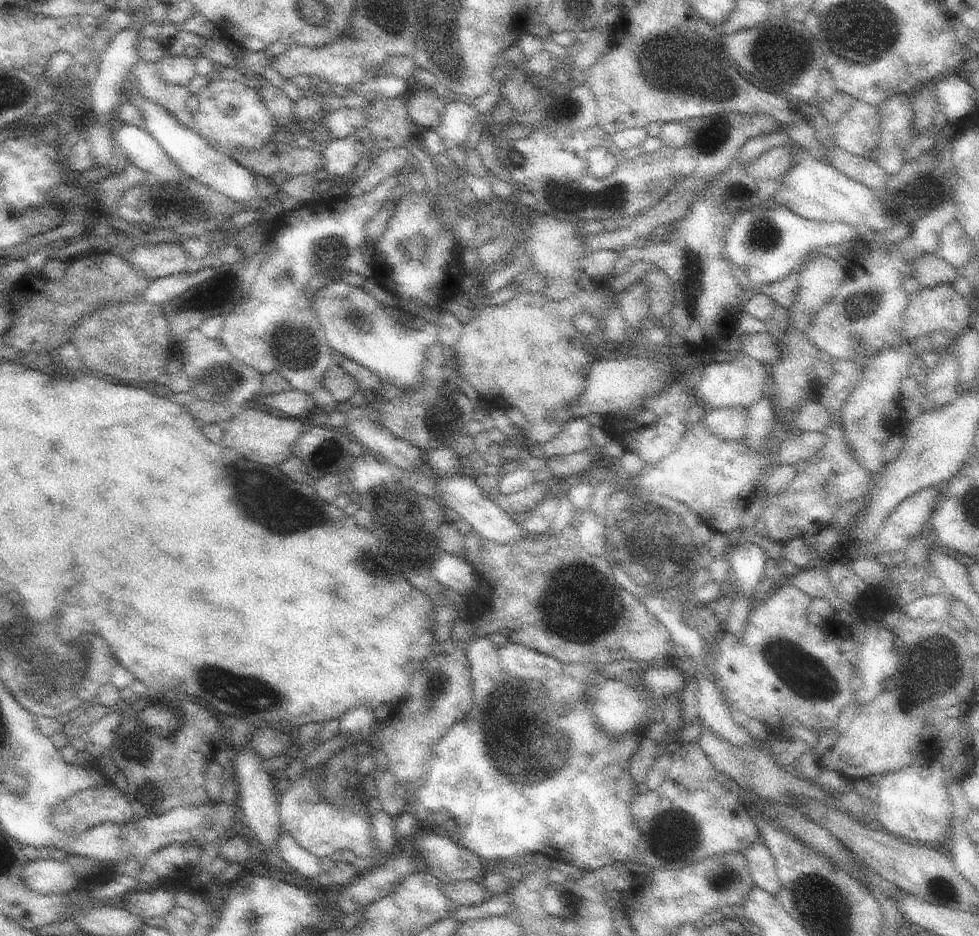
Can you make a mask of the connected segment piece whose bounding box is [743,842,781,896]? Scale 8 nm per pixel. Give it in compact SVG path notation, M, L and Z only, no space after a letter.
M763 842L755 844L755 846L747 848L743 856L747 856L747 860L749 860L749 868L751 868L755 886L777 896L781 892L781 880L779 880L775 858L767 850L767 846Z

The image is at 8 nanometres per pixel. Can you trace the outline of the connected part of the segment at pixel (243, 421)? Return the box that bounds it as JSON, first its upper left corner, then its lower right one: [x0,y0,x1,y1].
[223,406,303,468]

